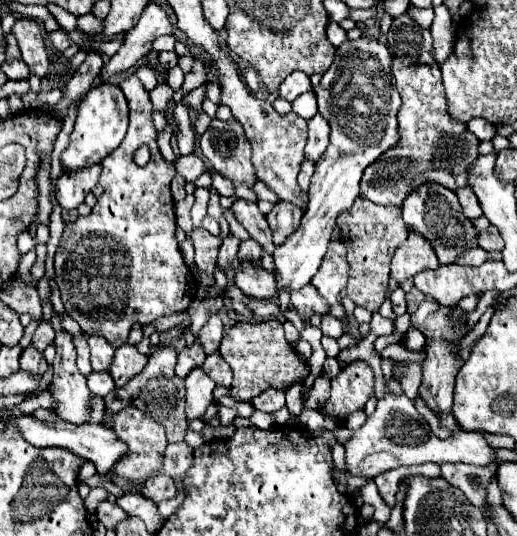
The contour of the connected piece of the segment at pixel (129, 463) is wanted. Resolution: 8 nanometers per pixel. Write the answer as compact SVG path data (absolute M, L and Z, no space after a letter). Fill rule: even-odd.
M123 408L117 416L103 416L103 426L111 428L117 438L127 444L129 448L129 454L121 456L119 464L113 466L109 470L111 476L123 476L123 478L129 478L129 480L139 480L139 482L145 482L151 474L155 474L161 466L163 466L163 460L165 460L165 448L167 448L167 436L165 436L165 428L161 424L157 424L153 418L141 414L137 408Z

